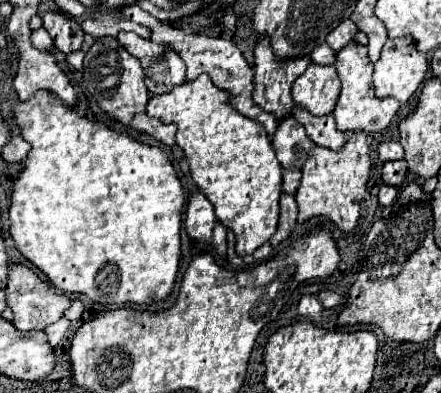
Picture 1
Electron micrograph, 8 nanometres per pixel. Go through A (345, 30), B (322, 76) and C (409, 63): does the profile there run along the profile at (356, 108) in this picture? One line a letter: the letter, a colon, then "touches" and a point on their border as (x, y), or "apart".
A: touches (344, 45)
B: touches (340, 86)
C: touches (374, 90)

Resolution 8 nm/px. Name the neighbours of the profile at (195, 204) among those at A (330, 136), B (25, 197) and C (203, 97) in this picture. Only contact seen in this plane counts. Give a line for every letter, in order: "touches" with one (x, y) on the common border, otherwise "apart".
A: apart
B: touches (182, 215)
C: touches (213, 209)

